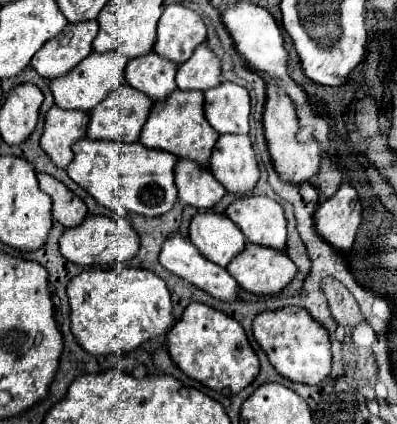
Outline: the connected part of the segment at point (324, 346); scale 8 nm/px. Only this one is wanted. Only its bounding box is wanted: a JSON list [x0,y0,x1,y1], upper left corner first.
[253,307,331,385]

